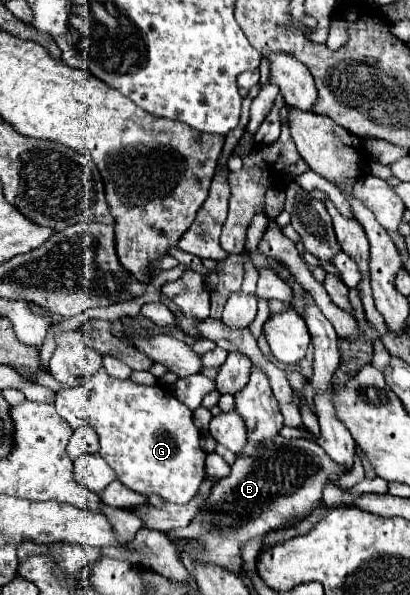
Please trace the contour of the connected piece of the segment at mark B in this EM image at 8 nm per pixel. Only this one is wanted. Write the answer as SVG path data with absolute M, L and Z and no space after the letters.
M276 436L268 442L262 442L256 448L256 454L250 458L236 458L232 464L230 476L222 478L214 488L208 498L208 502L200 508L196 518L180 530L170 530L168 538L196 538L204 544L206 552L200 554L206 562L212 562L216 566L224 566L230 572L240 572L242 570L242 560L240 560L240 546L248 542L250 538L264 536L270 530L282 528L288 520L292 520L294 514L304 514L314 506L314 502L322 500L322 488L328 478L340 478L344 476L344 470L336 466L328 454L312 440L306 438L296 438L296 440L286 440L282 436Z

